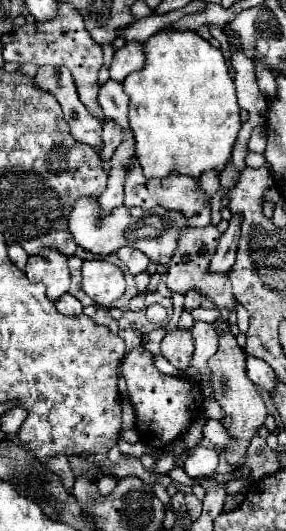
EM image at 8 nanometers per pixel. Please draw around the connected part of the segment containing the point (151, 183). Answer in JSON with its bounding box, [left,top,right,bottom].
[124,154,210,226]

